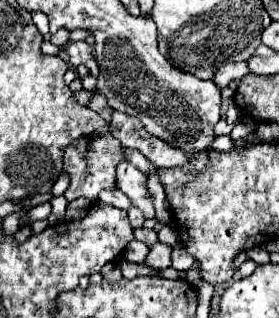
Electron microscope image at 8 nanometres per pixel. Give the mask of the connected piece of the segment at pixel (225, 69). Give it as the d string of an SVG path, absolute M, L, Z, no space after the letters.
M242 61L242 63L226 63L226 65L222 65L222 67L218 69L218 73L216 73L216 77L214 77L214 83L216 83L218 87L226 87L230 81L242 79L242 77L246 77L248 73L250 73L250 69L248 69L246 61Z

